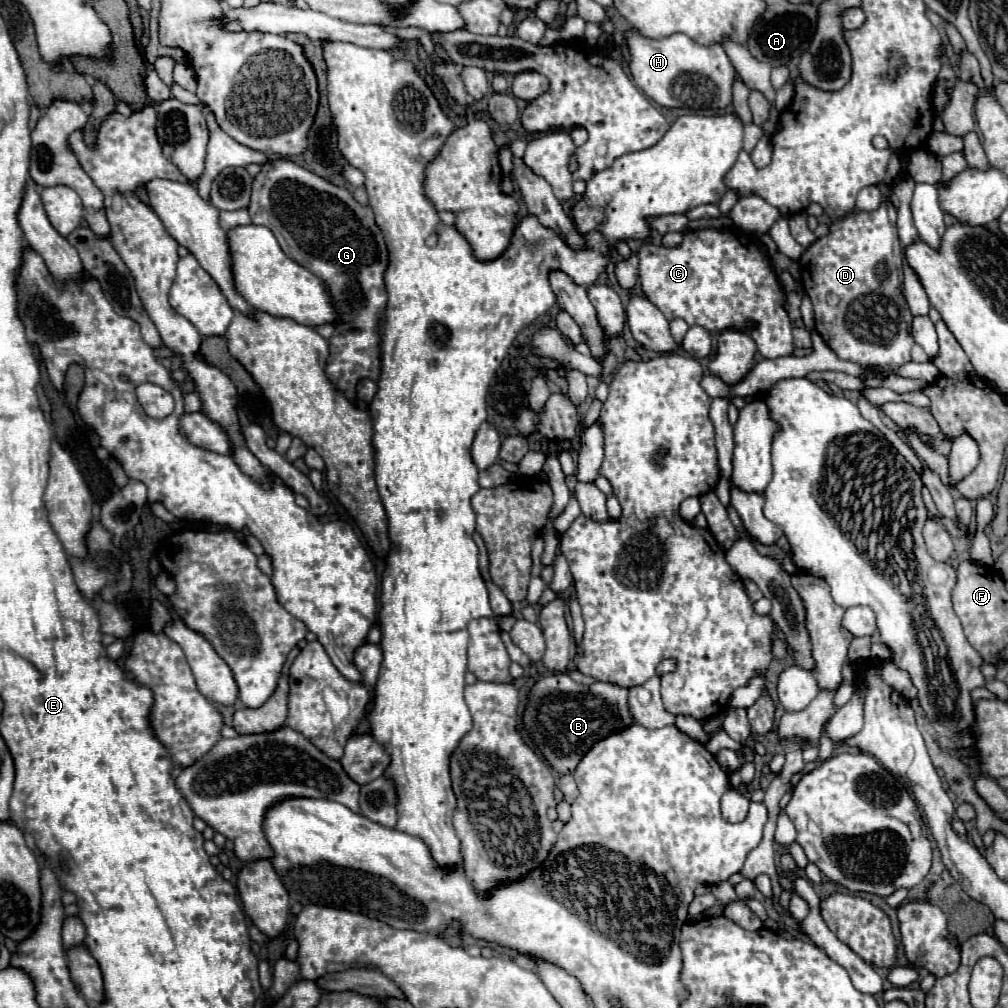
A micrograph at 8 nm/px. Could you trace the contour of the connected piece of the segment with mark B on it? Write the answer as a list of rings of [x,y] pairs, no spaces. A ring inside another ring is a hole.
[[[567,674],[541,678],[529,694],[523,722],[541,750],[545,760],[557,774],[573,774],[585,752],[613,730],[621,730],[633,722],[627,710],[627,690],[609,682],[593,682],[589,686],[573,682]]]

